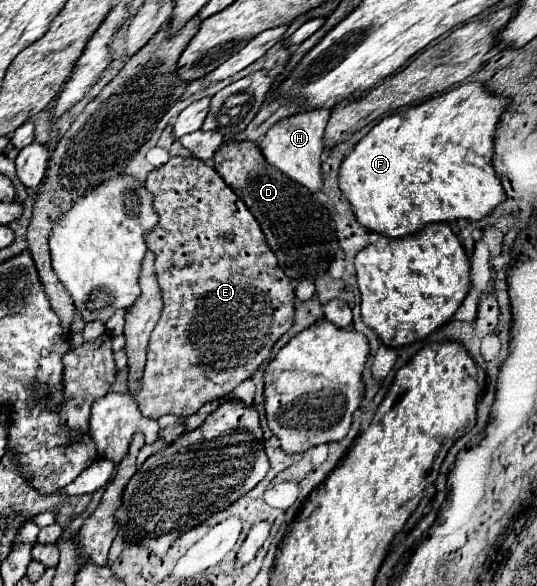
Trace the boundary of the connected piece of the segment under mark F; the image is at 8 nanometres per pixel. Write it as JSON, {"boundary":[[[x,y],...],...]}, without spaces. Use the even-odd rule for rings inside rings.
{"boundary":[[[468,83],[448,93],[436,95],[416,107],[384,117],[342,161],[338,175],[340,191],[352,205],[358,223],[368,231],[376,231],[386,237],[398,239],[420,231],[428,223],[452,223],[458,219],[480,221],[488,213],[492,213],[500,203],[506,201],[500,179],[496,177],[490,163],[494,149],[494,133],[500,123],[500,115],[506,107],[506,97],[490,95],[486,87],[482,87],[482,83]],[[468,151],[480,155],[486,161],[484,167],[468,163]]]}

